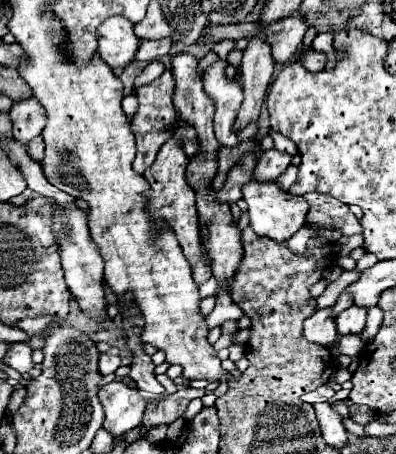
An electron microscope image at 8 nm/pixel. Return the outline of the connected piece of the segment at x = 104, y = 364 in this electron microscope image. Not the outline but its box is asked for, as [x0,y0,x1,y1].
[100,354,120,374]

